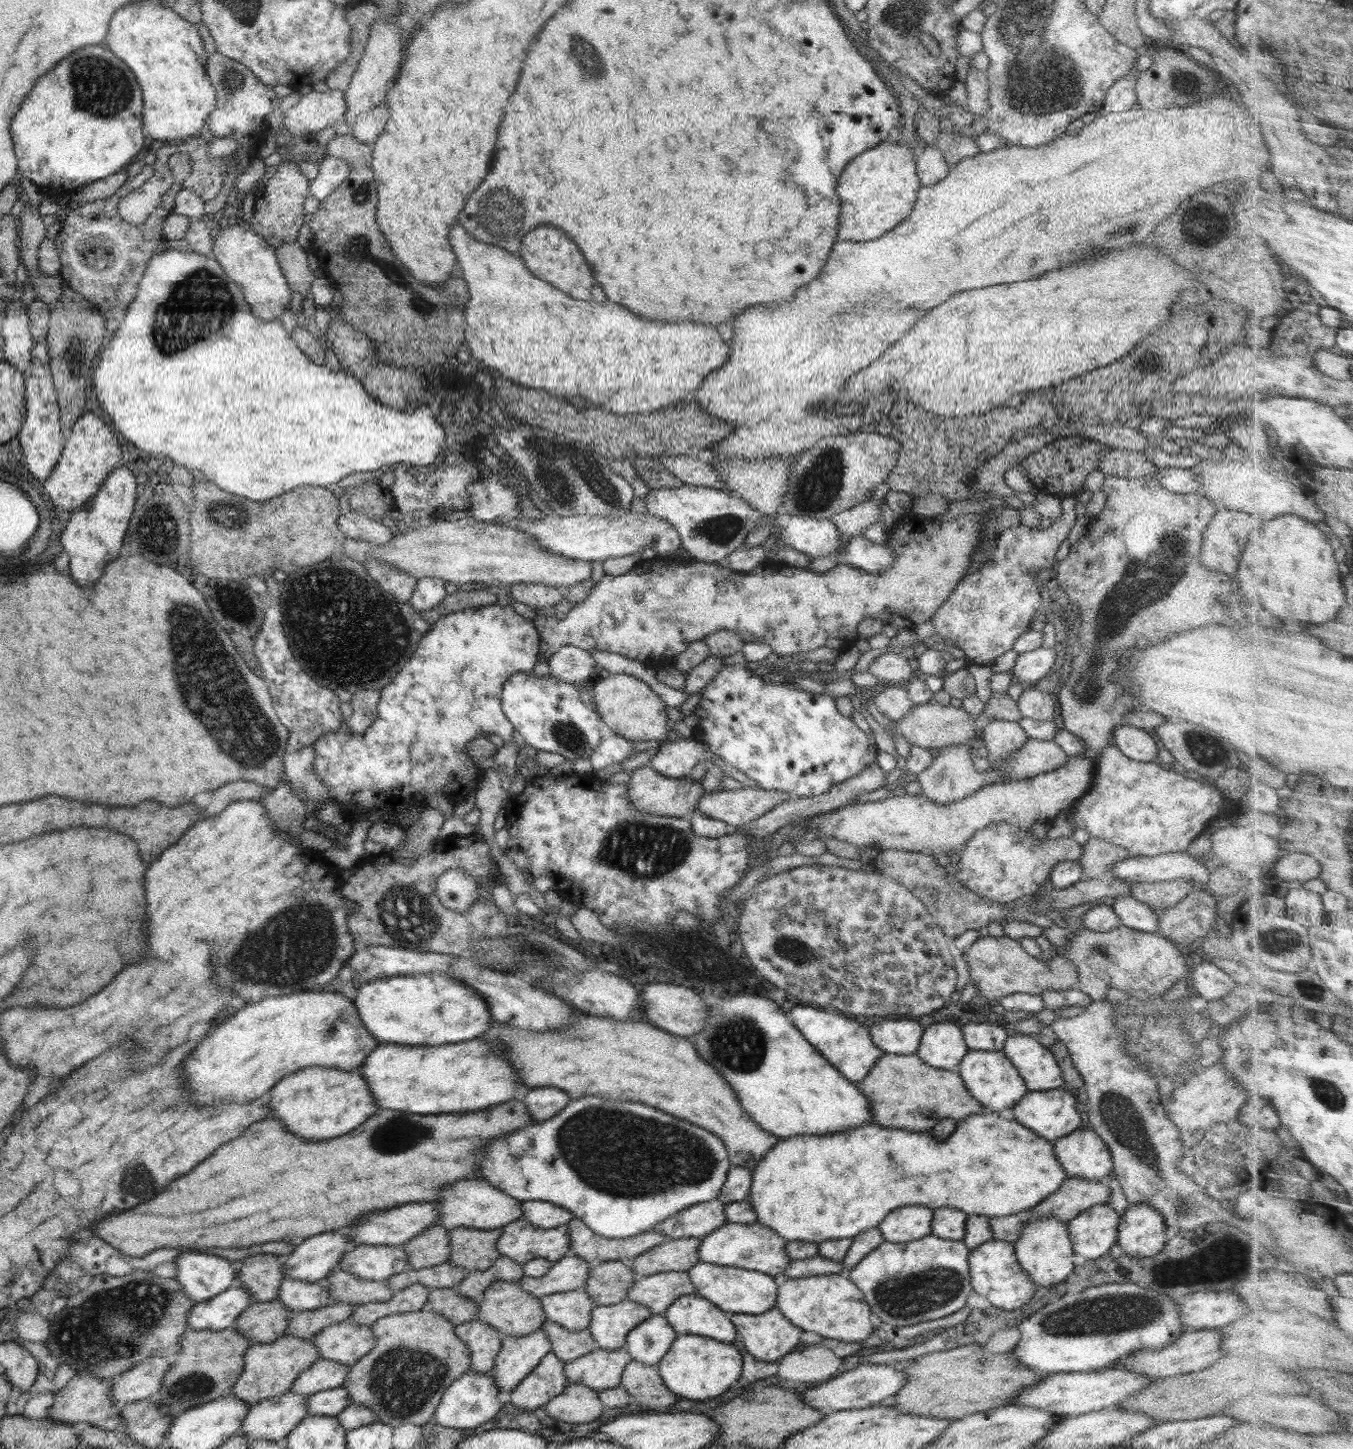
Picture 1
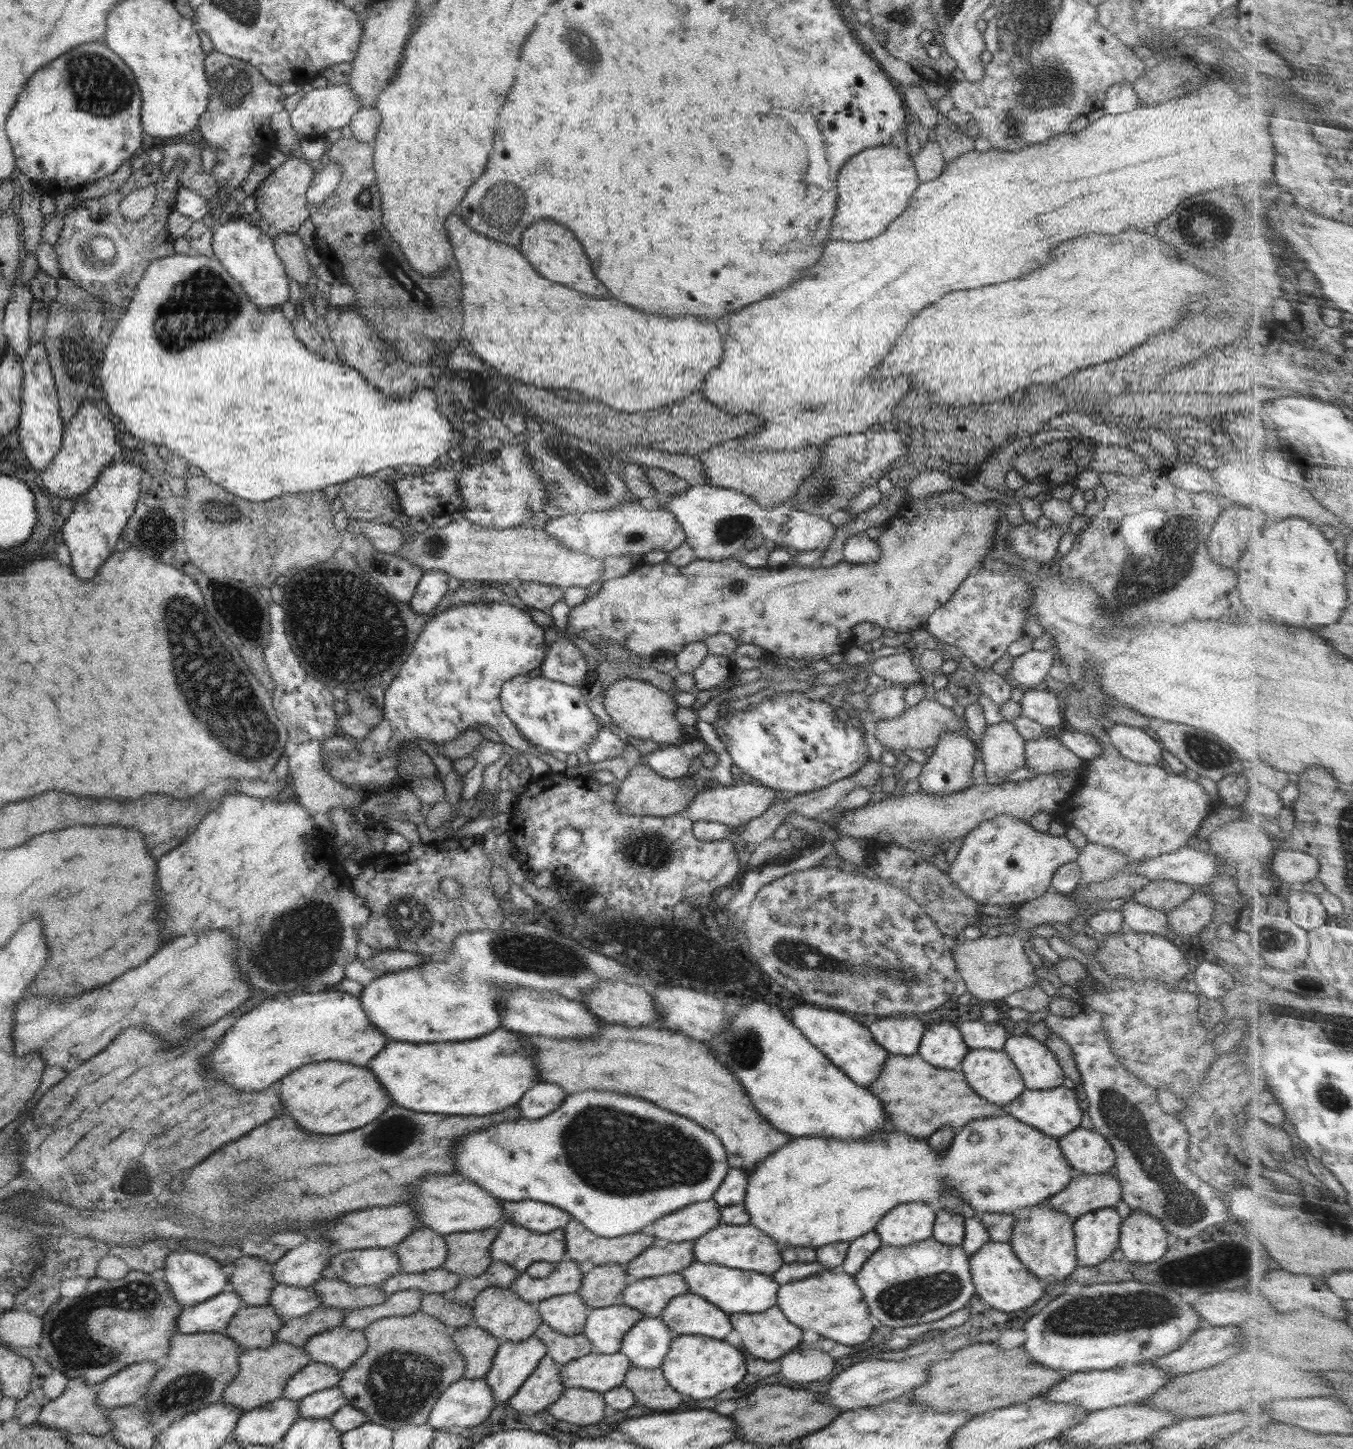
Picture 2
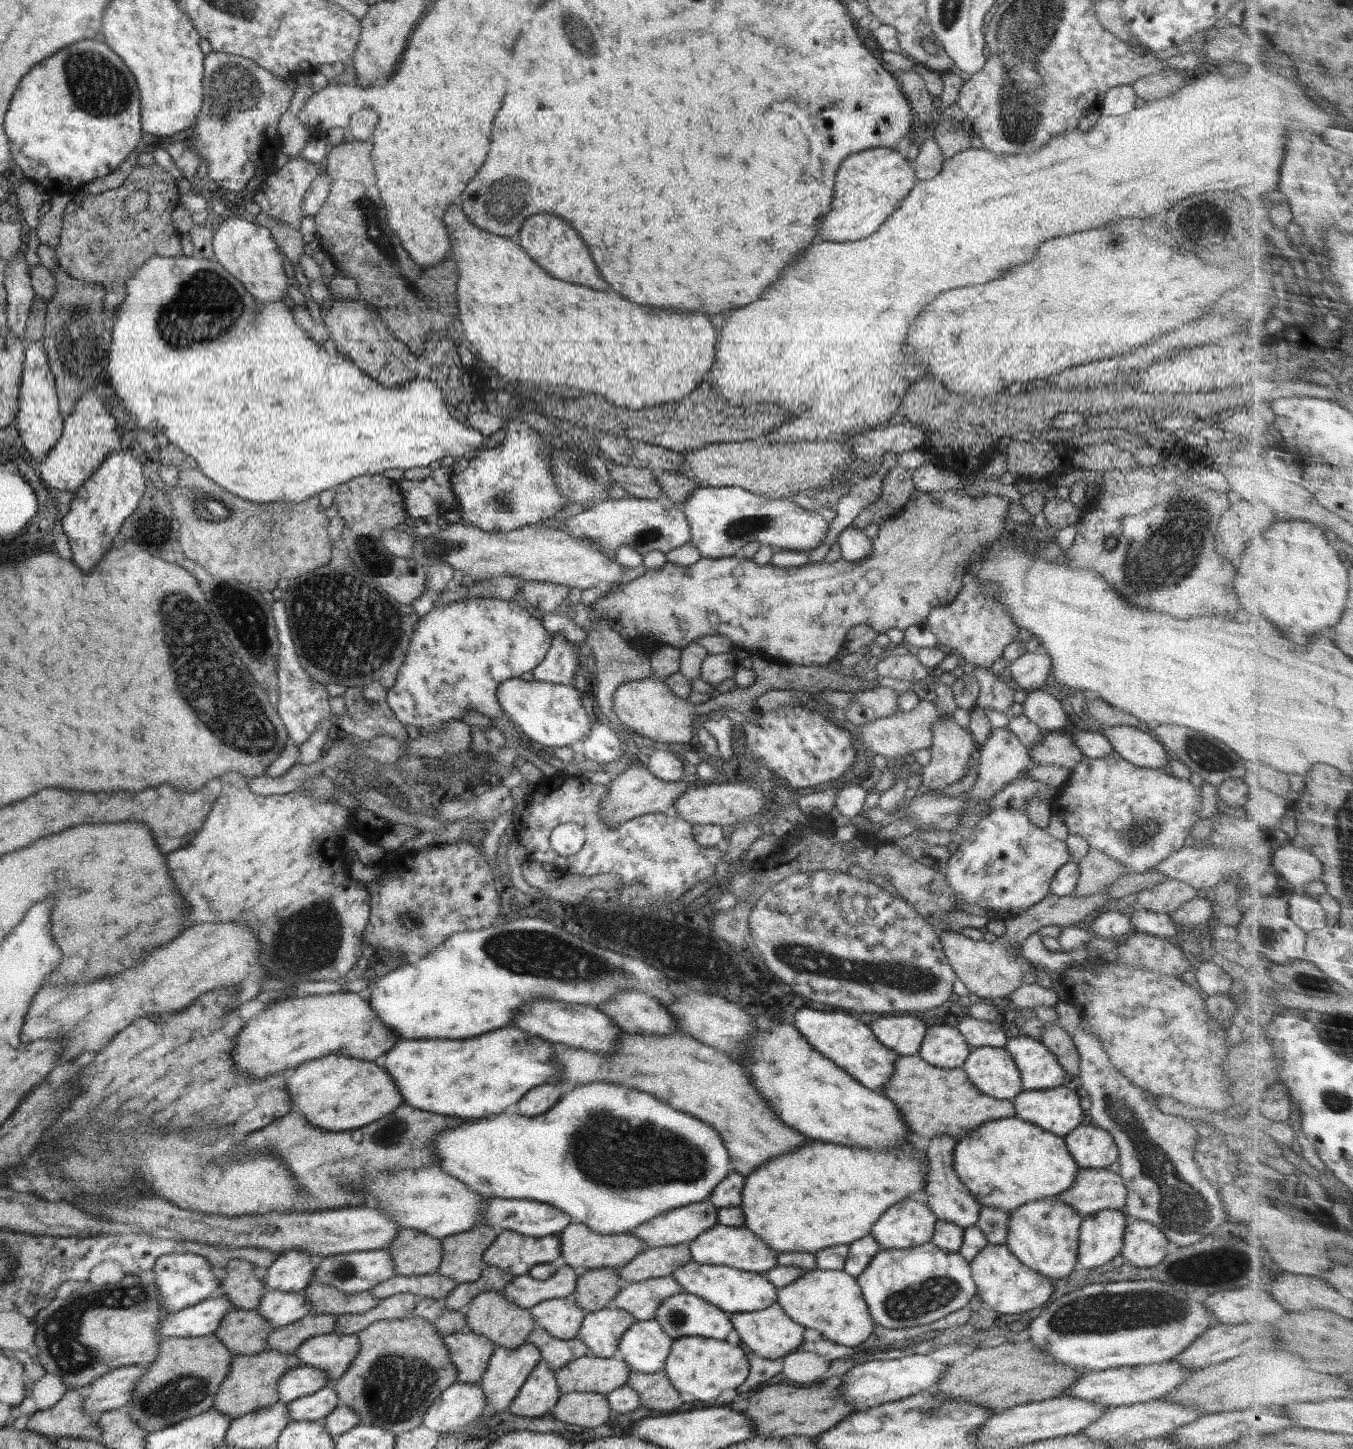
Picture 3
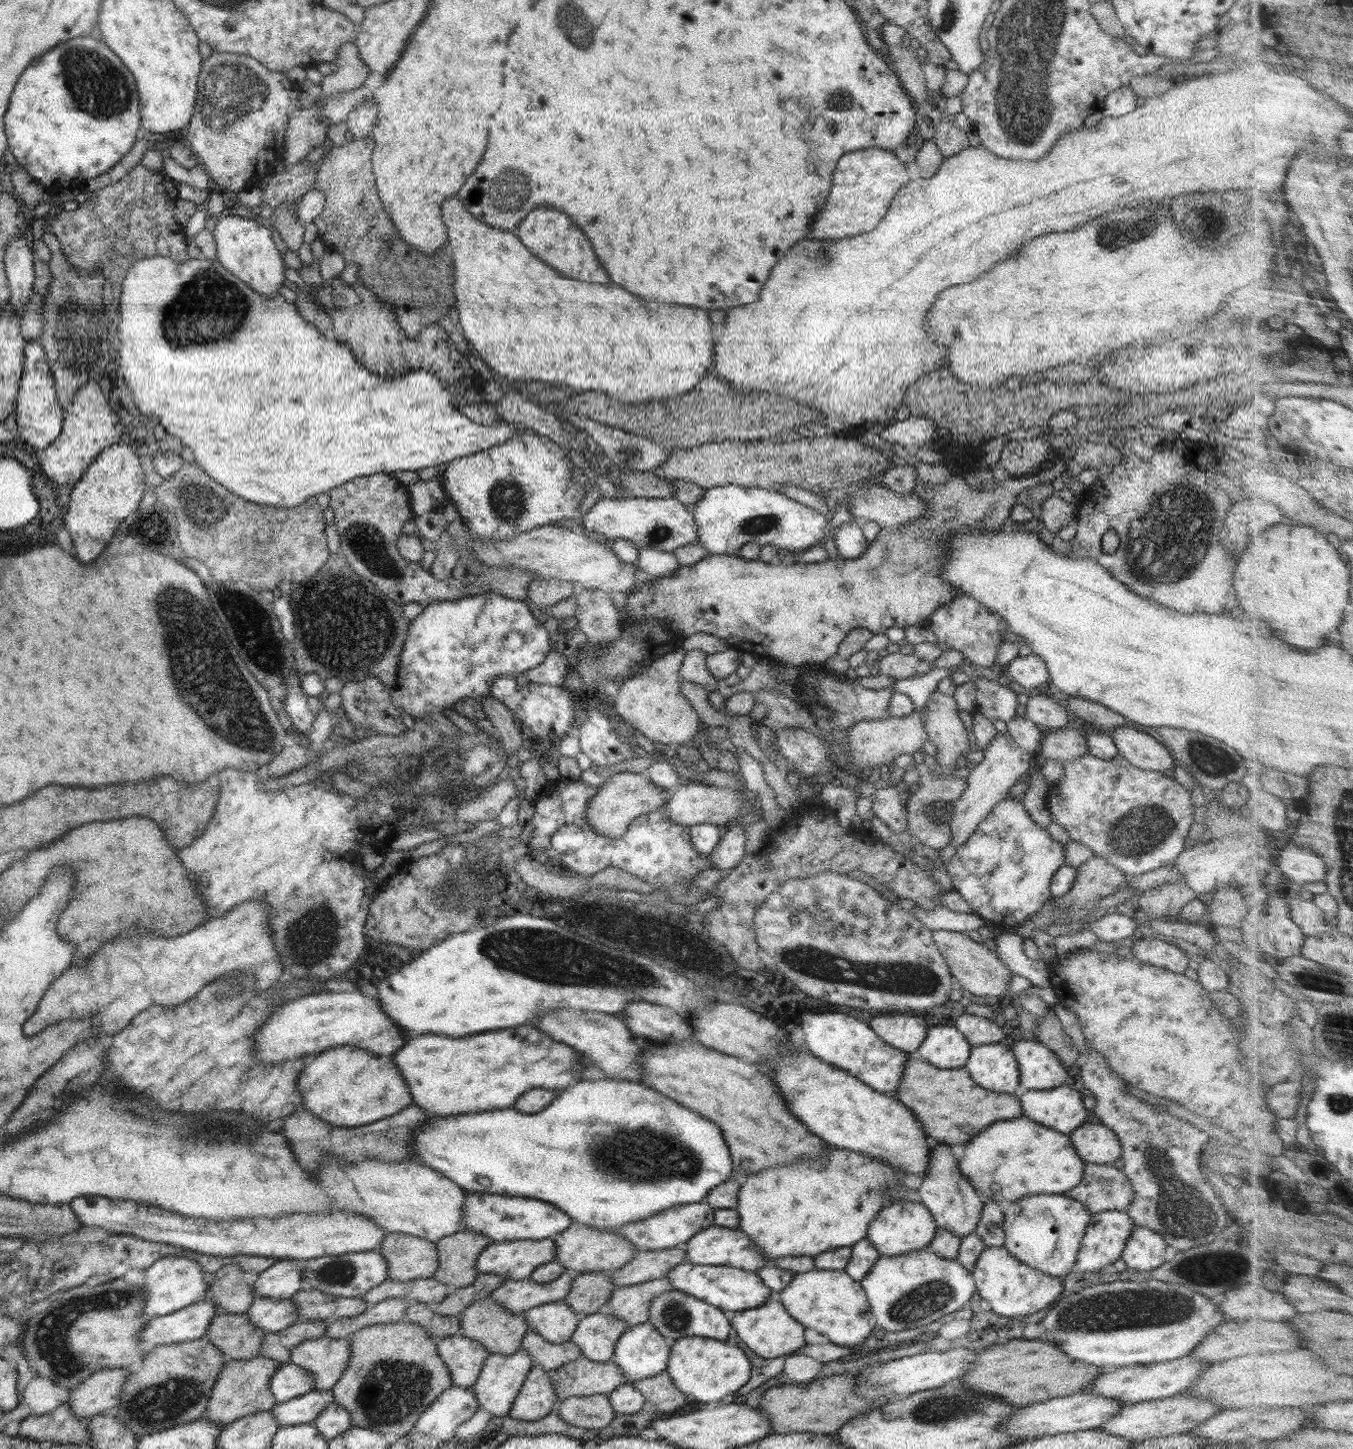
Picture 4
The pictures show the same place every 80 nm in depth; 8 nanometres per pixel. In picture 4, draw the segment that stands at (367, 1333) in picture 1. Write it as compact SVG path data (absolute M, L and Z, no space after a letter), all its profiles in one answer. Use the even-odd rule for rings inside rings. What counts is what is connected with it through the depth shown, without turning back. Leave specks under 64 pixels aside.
M316 1338L298 1344L290 1356L290 1362L312 1374L314 1391L331 1391L349 1363L350 1344L348 1339Z

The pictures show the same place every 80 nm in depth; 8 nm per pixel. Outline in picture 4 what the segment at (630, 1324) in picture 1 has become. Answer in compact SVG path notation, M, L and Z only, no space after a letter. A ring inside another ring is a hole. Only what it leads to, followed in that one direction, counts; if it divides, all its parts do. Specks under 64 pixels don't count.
M609 1312L580 1317L570 1342L580 1348L582 1357L594 1362L606 1362L614 1357L614 1346L627 1330L626 1324Z

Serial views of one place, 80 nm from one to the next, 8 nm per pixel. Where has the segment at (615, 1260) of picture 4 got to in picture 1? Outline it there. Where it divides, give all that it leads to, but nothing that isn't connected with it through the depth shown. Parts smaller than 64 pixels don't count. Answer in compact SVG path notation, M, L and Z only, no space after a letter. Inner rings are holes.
M574 1216L566 1225L569 1228L572 1252L589 1265L613 1260L629 1263L644 1251L668 1240L664 1233L656 1229L628 1238L606 1238L590 1230L584 1222Z

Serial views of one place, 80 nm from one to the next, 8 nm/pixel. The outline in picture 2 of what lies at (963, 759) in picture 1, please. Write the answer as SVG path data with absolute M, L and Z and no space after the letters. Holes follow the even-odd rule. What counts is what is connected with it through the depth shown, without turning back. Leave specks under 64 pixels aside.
M943 734L939 744L935 746L932 756L928 757L926 764L923 764L921 773L917 780L924 793L928 794L952 794L963 792L978 781L972 778L972 766L976 757L976 739L970 734Z

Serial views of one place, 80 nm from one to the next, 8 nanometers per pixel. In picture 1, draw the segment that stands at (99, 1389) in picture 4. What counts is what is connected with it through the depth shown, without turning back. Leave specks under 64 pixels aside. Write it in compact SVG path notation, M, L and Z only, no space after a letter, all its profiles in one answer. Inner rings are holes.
M148 1357L137 1362L111 1384L111 1401L121 1407L126 1403L150 1400L161 1389L162 1379L172 1365L173 1362L162 1357Z

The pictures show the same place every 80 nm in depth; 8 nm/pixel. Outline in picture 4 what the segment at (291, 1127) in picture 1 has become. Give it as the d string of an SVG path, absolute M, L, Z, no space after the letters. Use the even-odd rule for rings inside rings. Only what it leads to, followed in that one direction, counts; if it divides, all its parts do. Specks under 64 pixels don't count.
M355 1046L330 1048L310 1058L299 1072L302 1106L332 1126L356 1127L398 1114L413 1104L409 1086L391 1057L370 1054Z

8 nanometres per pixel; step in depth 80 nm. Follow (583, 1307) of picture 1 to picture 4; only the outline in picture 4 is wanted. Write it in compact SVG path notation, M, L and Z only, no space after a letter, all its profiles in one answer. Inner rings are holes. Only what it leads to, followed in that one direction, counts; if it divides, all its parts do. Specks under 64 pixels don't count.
M564 1301L544 1303L526 1310L522 1315L528 1328L552 1344L562 1344L572 1339L580 1317Z

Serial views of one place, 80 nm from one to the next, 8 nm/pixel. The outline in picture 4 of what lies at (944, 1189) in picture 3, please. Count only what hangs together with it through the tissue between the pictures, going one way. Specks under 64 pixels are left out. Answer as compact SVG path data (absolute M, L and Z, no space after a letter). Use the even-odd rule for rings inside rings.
M938 1142L931 1148L927 1174L923 1176L918 1192L938 1227L945 1228L960 1238L975 1232L984 1204L980 1201L976 1189L961 1175L958 1162L946 1143Z

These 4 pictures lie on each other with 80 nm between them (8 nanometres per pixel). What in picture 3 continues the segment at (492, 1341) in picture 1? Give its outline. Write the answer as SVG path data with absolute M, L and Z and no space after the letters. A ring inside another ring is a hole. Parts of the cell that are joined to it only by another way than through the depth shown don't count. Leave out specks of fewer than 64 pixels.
M456 1332L443 1338L448 1356L456 1365L457 1382L480 1384L495 1346L478 1333Z

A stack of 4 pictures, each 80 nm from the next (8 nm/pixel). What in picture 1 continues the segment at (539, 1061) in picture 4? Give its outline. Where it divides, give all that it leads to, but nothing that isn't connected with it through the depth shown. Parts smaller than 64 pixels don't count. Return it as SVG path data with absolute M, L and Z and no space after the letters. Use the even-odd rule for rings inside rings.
M480 1038L448 1046L378 1043L357 1070L368 1083L368 1088L379 1108L401 1110L411 1114L454 1114L466 1113L466 1110L486 1110L494 1104L512 1100L514 1090L520 1086L514 1068L508 1062L504 1062L502 1052Z

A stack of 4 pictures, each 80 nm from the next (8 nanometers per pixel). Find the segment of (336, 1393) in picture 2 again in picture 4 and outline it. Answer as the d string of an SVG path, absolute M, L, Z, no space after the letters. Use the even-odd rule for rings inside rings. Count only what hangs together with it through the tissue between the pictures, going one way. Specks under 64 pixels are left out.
M310 1391L271 1408L279 1426L313 1423L319 1414L333 1402L332 1391Z

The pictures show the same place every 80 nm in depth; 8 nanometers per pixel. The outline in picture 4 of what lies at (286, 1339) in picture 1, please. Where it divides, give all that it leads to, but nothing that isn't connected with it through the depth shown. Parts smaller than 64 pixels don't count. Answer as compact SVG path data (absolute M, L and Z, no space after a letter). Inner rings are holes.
M260 1355L251 1359L226 1360L216 1383L214 1383L204 1417L215 1425L224 1428L228 1423L249 1414L270 1411L278 1402L268 1385L270 1385L270 1379L272 1379L280 1365L281 1362Z

